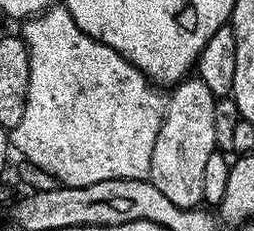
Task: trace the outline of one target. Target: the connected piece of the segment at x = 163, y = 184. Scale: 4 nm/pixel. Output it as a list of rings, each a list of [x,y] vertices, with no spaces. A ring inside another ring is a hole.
[[[190,75],[185,78],[183,81],[177,82],[176,85],[172,86],[171,92],[168,94],[166,103],[165,103],[165,118],[163,123],[159,127],[159,135],[155,139],[155,151],[151,151],[151,171],[148,175],[149,182],[152,183],[155,187],[159,187],[159,191],[166,199],[171,199],[171,203],[175,203],[175,207],[183,207],[184,209],[196,209],[203,202],[203,170],[207,163],[207,159],[210,155],[215,152],[217,149],[215,141],[215,132],[214,132],[214,112],[215,105],[218,98],[213,96],[213,92],[210,91],[207,87],[207,83],[203,83],[201,78],[196,75]]]

